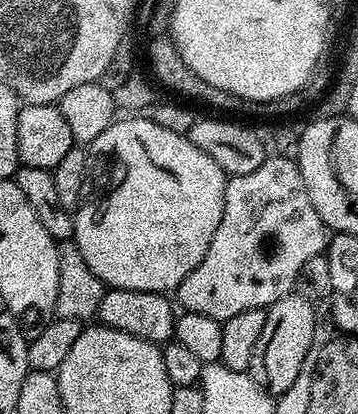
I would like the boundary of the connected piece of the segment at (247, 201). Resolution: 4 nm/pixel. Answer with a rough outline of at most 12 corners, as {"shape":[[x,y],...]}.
{"shape":[[297,161],[227,177],[176,291],[219,320],[294,290],[328,228]]}

